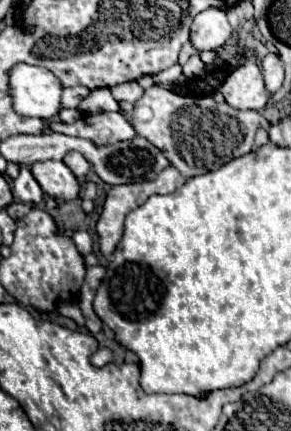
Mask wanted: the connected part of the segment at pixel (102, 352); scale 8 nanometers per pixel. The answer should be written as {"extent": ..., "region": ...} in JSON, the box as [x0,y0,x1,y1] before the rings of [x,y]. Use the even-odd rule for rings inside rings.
{"extent":[91,347,111,367],"region":[[[99,347],[93,355],[91,355],[91,365],[95,365],[95,367],[103,367],[103,365],[107,365],[109,361],[111,361],[111,351],[107,349],[107,347]]]}

